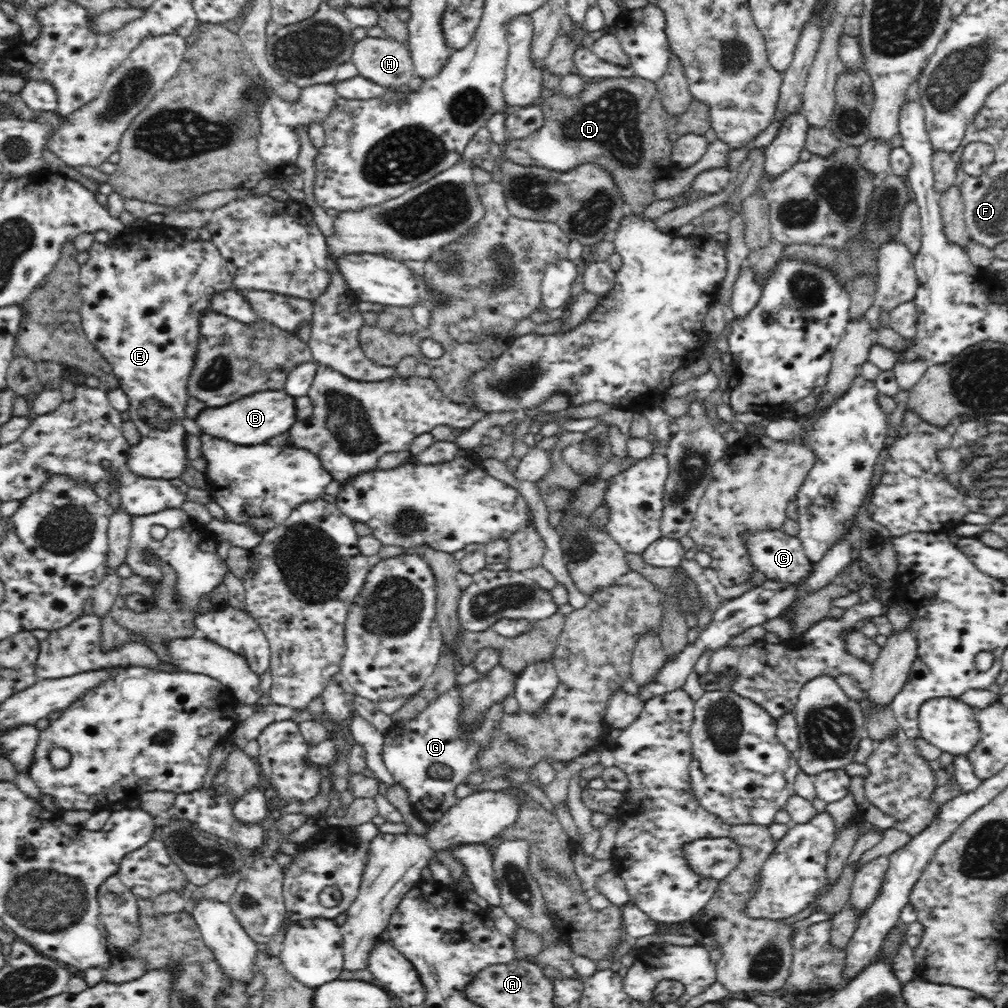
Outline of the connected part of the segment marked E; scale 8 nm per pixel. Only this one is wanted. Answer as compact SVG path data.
M147 223L143 226L128 227L126 234L121 234L119 237L113 238L114 244L98 243L89 249L90 257L81 266L79 272L79 287L81 294L80 315L82 318L82 326L88 340L98 349L98 352L112 365L114 376L118 379L119 387L126 393L130 399L129 409L126 410L126 418L130 418L130 422L137 426L138 432L141 434L141 439L131 447L128 453L126 464L128 469L139 477L157 478L172 480L172 478L180 479L180 474L184 474L184 470L190 467L190 462L187 460L186 451L186 434L182 421L186 418L186 401L188 400L188 378L194 366L196 358L196 350L198 350L201 320L200 318L210 312L210 298L216 292L230 290L234 288L232 277L226 268L225 262L222 259L221 253L216 249L216 246L206 240L187 240L185 236L176 227L170 227L161 224Z

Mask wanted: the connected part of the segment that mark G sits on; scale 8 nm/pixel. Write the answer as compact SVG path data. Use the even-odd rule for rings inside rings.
M460 688L443 693L435 702L426 706L416 719L394 724L390 727L384 738L382 750L384 764L394 777L394 782L408 791L412 814L422 820L426 828L439 821L442 815L449 811L450 807L458 804L456 788L465 782L465 778L471 772L479 770L477 754L490 744L490 738L494 738L494 734L498 732L500 722L502 722L500 718L505 713L503 710L504 701L499 701L496 705L490 706L488 712L478 720L478 722L481 722L478 727L466 731L464 723L460 721L460 712L462 712L460 700L462 700Z

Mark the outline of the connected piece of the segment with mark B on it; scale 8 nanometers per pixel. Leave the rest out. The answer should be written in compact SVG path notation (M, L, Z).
M284 390L257 392L222 408L206 408L195 418L195 421L201 429L201 434L224 438L236 445L254 446L289 432L289 428L297 421L295 398Z

